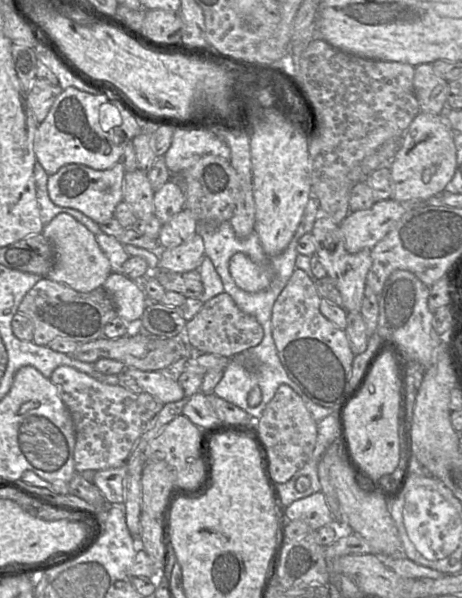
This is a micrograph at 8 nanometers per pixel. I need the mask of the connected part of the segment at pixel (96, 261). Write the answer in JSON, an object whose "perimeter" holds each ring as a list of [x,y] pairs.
{"perimeter":[[[60,213],[44,225],[42,235],[54,249],[54,265],[47,278],[64,283],[72,289],[87,293],[103,286],[112,273],[110,261],[99,246],[95,235],[73,216]]]}

